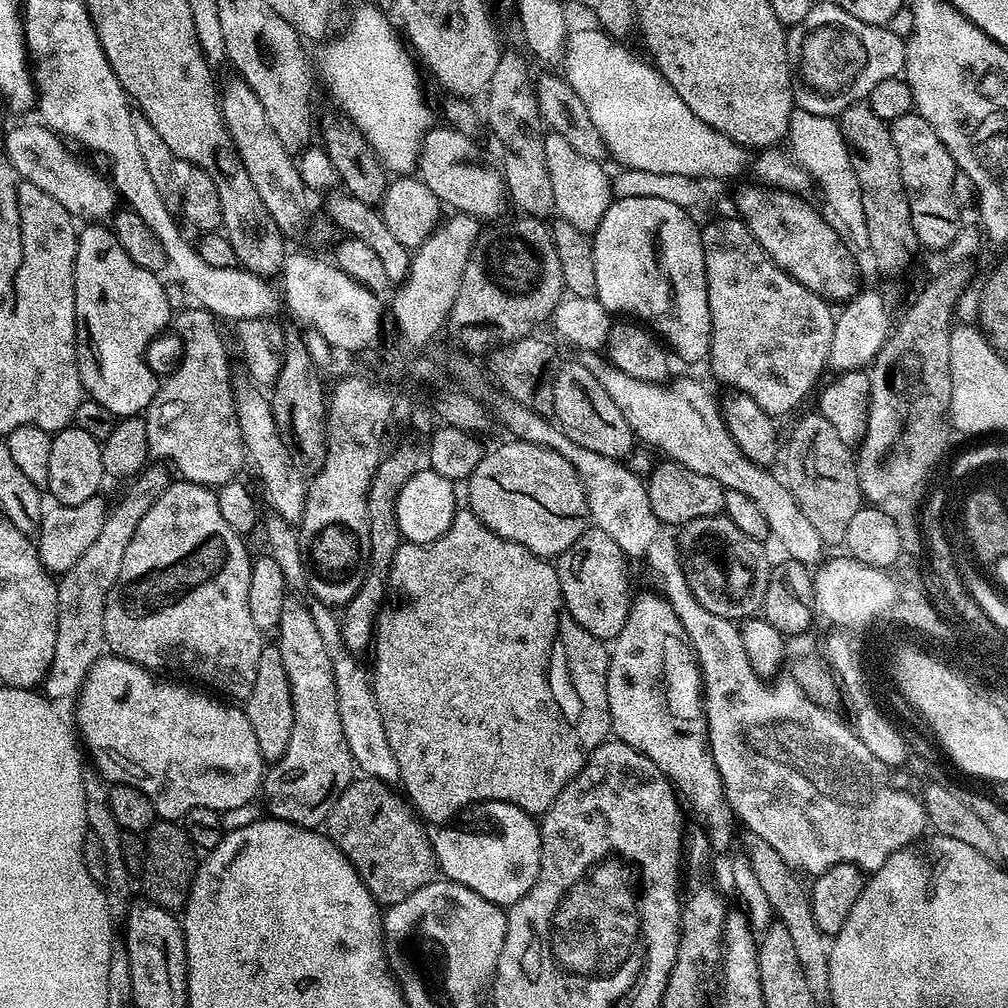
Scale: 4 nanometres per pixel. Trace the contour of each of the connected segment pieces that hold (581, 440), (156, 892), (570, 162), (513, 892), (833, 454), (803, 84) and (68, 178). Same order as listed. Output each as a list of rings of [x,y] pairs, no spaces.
[[[579,360],[564,363],[555,369],[556,378],[552,382],[551,415],[554,423],[578,446],[594,450],[594,454],[624,458],[632,448],[634,435],[630,426],[623,420],[618,406],[611,401],[606,390],[599,385],[590,370],[582,366]]]
[[[160,820],[153,824],[144,836],[144,870],[138,876],[139,887],[144,887],[143,899],[167,912],[179,913],[188,900],[197,867],[197,849],[179,823]]]
[[[545,135],[544,142],[546,168],[554,188],[556,216],[570,222],[574,230],[585,234],[595,233],[614,199],[609,173],[604,173],[605,165],[601,161],[586,158],[586,154],[578,154],[578,150],[574,150],[574,146],[570,146],[570,142],[561,136]]]
[[[482,800],[467,805],[454,822],[435,829],[432,849],[443,879],[458,882],[501,906],[518,903],[536,881],[540,869],[537,821],[518,806],[501,800]]]
[[[804,416],[793,426],[788,445],[784,448],[782,476],[790,494],[806,514],[807,521],[818,530],[823,543],[843,545],[850,521],[862,506],[860,479],[856,473],[853,449],[838,438],[834,426],[830,426],[824,416]]]
[[[834,2],[813,3],[802,22],[787,29],[788,58],[794,65],[792,99],[795,107],[814,116],[839,117],[852,104],[867,101],[870,90],[904,70],[903,35],[888,26],[858,22]]]
[[[35,123],[20,124],[17,128],[10,129],[8,137],[2,140],[2,146],[7,149],[14,170],[18,170],[22,178],[34,182],[38,190],[50,194],[50,198],[54,198],[54,202],[61,204],[73,218],[85,216],[85,221],[100,222],[105,219],[103,216],[111,217],[117,211],[117,189],[109,181],[108,185],[86,161],[79,160],[63,144],[65,141],[47,124]]]

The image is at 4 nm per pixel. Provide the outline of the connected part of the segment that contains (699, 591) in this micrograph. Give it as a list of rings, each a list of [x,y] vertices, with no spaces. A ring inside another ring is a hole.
[[[703,516],[683,525],[678,532],[678,557],[694,598],[710,614],[743,622],[761,611],[770,571],[763,543],[746,538],[728,516]]]

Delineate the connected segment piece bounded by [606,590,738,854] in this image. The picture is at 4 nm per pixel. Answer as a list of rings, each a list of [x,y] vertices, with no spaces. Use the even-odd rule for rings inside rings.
[[[656,590],[640,592],[637,596],[635,593],[628,605],[626,622],[615,640],[611,641],[608,654],[606,698],[610,702],[611,735],[650,758],[650,762],[654,762],[654,766],[658,766],[658,770],[668,776],[683,803],[692,807],[700,823],[697,825],[706,834],[712,852],[718,854],[731,846],[738,821],[732,807],[728,805],[724,783],[708,744],[708,717],[704,715],[703,694],[704,685],[696,652],[667,597]]]

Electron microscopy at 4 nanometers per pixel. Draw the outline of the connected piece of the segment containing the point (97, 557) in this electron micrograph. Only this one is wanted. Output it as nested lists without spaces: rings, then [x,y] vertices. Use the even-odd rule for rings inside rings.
[[[145,466],[139,476],[131,481],[132,493],[122,497],[117,504],[111,505],[98,538],[94,538],[94,543],[88,547],[86,554],[82,554],[82,558],[78,558],[78,562],[74,562],[74,566],[70,566],[70,570],[59,577],[56,585],[58,610],[56,611],[54,662],[42,685],[43,695],[53,702],[61,702],[60,700],[66,699],[67,696],[73,697],[83,684],[86,673],[105,651],[106,594],[110,594],[118,578],[118,570],[122,570],[122,554],[126,554],[126,546],[130,546],[130,538],[134,538],[134,530],[138,530],[138,522],[142,522],[142,514],[146,514],[146,510],[154,506],[154,502],[174,480],[174,476],[171,476],[166,469],[152,467]]]

